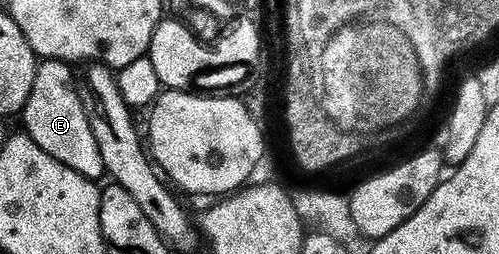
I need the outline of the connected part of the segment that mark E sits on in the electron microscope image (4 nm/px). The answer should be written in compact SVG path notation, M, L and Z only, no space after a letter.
M42 59L37 62L32 91L23 107L20 120L23 121L24 131L52 159L60 159L64 167L72 167L80 175L91 179L103 176L104 170L100 157L100 148L89 126L88 115L82 106L76 81L70 78L71 66L65 61Z

